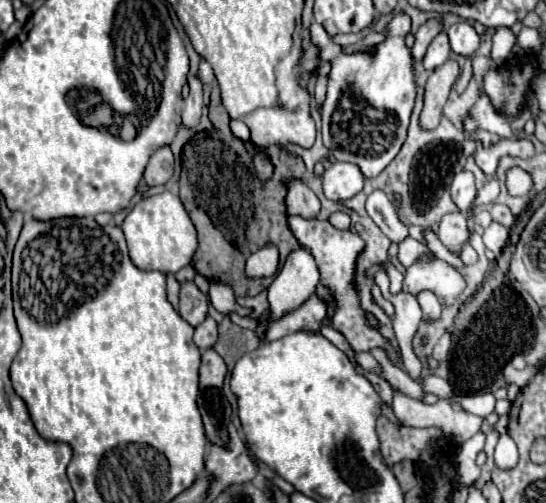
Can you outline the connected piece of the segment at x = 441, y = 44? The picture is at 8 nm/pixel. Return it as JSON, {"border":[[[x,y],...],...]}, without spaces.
{"border":[[[442,31],[440,35],[436,35],[436,39],[432,39],[424,59],[422,59],[422,65],[426,71],[434,71],[438,65],[442,65],[448,57],[450,57],[450,43],[448,43],[448,35]]]}

